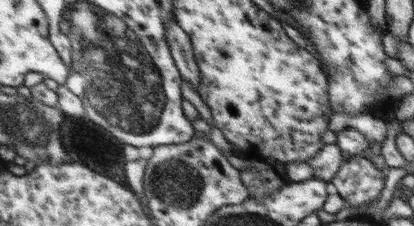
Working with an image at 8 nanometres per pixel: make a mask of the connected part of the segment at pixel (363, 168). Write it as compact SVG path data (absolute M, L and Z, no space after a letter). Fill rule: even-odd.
M354 155L340 165L332 182L347 205L360 208L379 199L385 176L372 160Z

